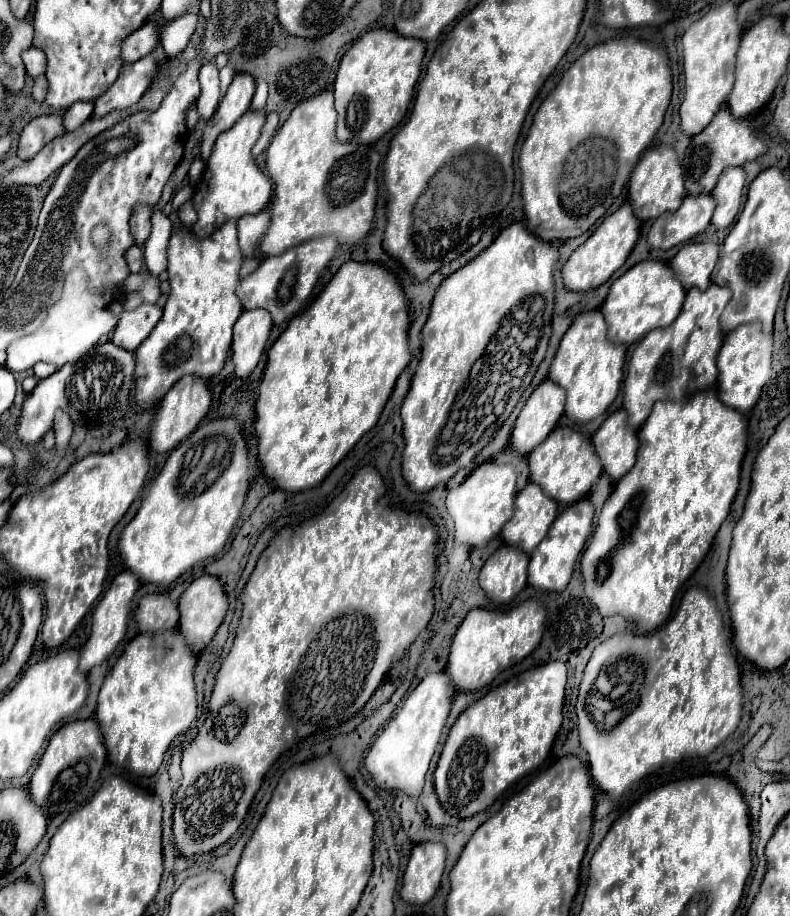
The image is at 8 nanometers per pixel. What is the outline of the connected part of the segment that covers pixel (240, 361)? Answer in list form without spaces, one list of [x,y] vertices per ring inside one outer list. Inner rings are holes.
[[[254,309],[244,311],[234,325],[234,341],[232,341],[232,361],[236,365],[238,377],[248,377],[252,369],[258,365],[268,335],[272,329],[272,319],[268,311]]]

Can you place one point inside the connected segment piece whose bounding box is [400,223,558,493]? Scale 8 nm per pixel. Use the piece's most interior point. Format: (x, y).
(488, 329)

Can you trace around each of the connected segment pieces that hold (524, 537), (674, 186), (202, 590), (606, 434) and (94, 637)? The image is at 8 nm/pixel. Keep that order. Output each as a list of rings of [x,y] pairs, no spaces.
[[[528,483],[514,501],[514,515],[502,529],[506,545],[532,553],[546,537],[550,523],[558,515],[558,503],[544,495],[536,483]]]
[[[668,145],[652,147],[648,149],[638,165],[634,167],[628,183],[628,199],[634,209],[634,215],[640,221],[650,221],[656,219],[662,213],[674,213],[682,205],[684,199],[684,179],[682,179],[682,167],[678,163],[676,151]]]
[[[202,575],[202,577],[194,579],[188,585],[188,589],[182,593],[178,607],[180,607],[178,631],[182,631],[186,643],[192,647],[194,655],[198,655],[212,641],[212,637],[214,637],[214,633],[216,633],[218,625],[222,623],[226,609],[228,609],[228,599],[226,599],[226,593],[224,593],[220,579],[212,577],[212,575]]]
[[[624,409],[614,411],[600,425],[596,435],[592,437],[592,443],[596,447],[604,473],[610,475],[614,481],[618,481],[622,475],[626,475],[626,471],[632,469],[636,461],[638,439],[636,439],[636,431],[628,429],[626,425]]]
[[[122,571],[120,575],[116,575],[112,579],[108,591],[100,599],[100,603],[96,605],[96,611],[92,615],[92,633],[90,633],[88,641],[84,643],[84,647],[80,651],[78,669],[82,673],[88,673],[96,665],[100,665],[104,659],[108,659],[112,655],[112,651],[118,647],[118,643],[124,639],[126,627],[128,627],[128,615],[130,615],[132,597],[138,591],[138,587],[140,587],[140,581],[138,581],[138,577],[132,575],[132,571]]]

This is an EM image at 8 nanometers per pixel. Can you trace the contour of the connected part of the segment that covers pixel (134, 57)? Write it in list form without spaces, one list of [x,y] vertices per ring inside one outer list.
[[[144,23],[140,29],[130,33],[122,43],[122,61],[134,63],[146,57],[158,43],[158,29],[154,23]]]

